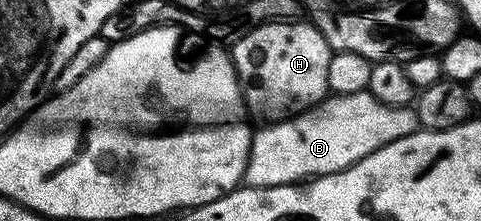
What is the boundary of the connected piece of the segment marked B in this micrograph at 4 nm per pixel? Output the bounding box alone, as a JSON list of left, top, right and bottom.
[244,91,418,189]

